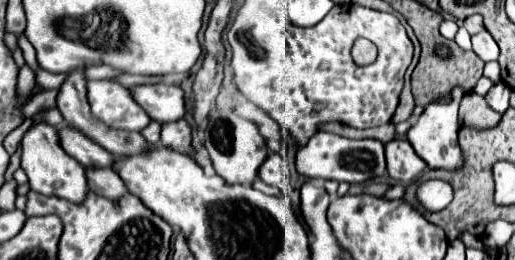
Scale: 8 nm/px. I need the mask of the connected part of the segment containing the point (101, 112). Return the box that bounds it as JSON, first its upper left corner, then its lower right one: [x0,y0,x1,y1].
[87,80,149,132]

